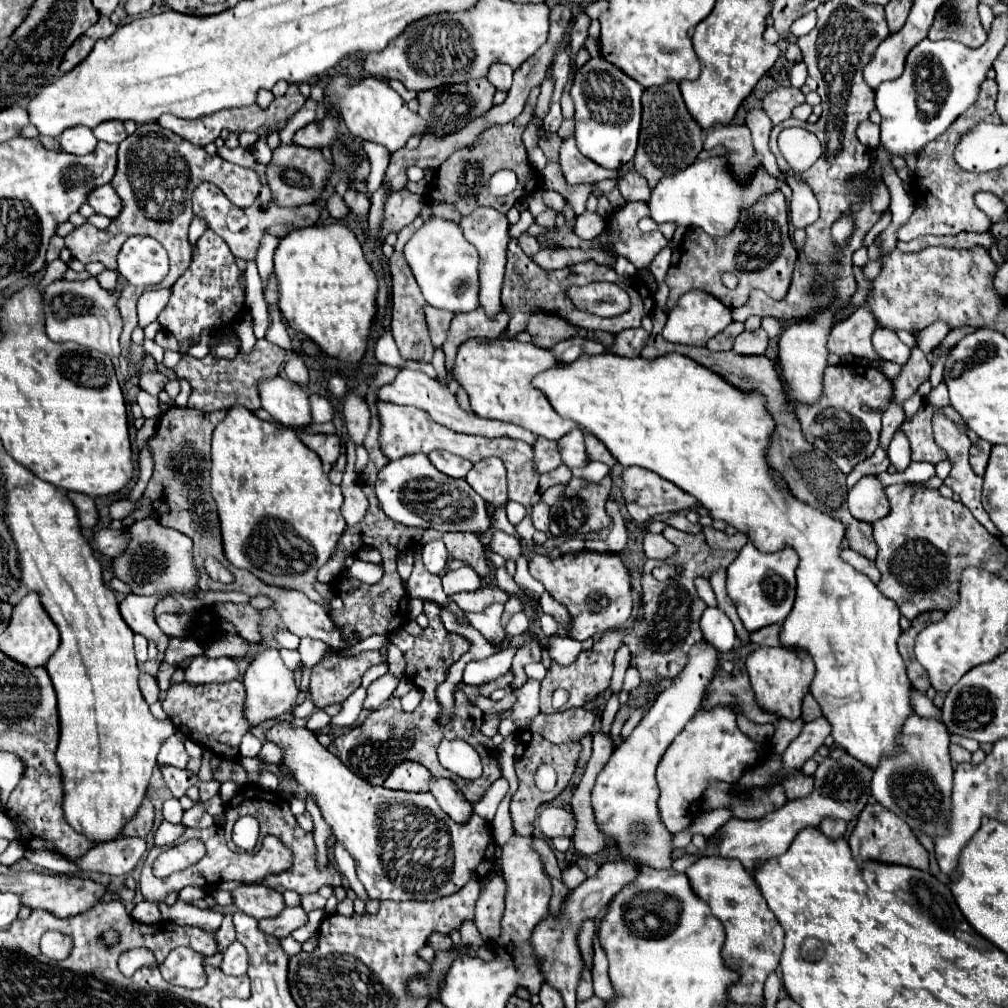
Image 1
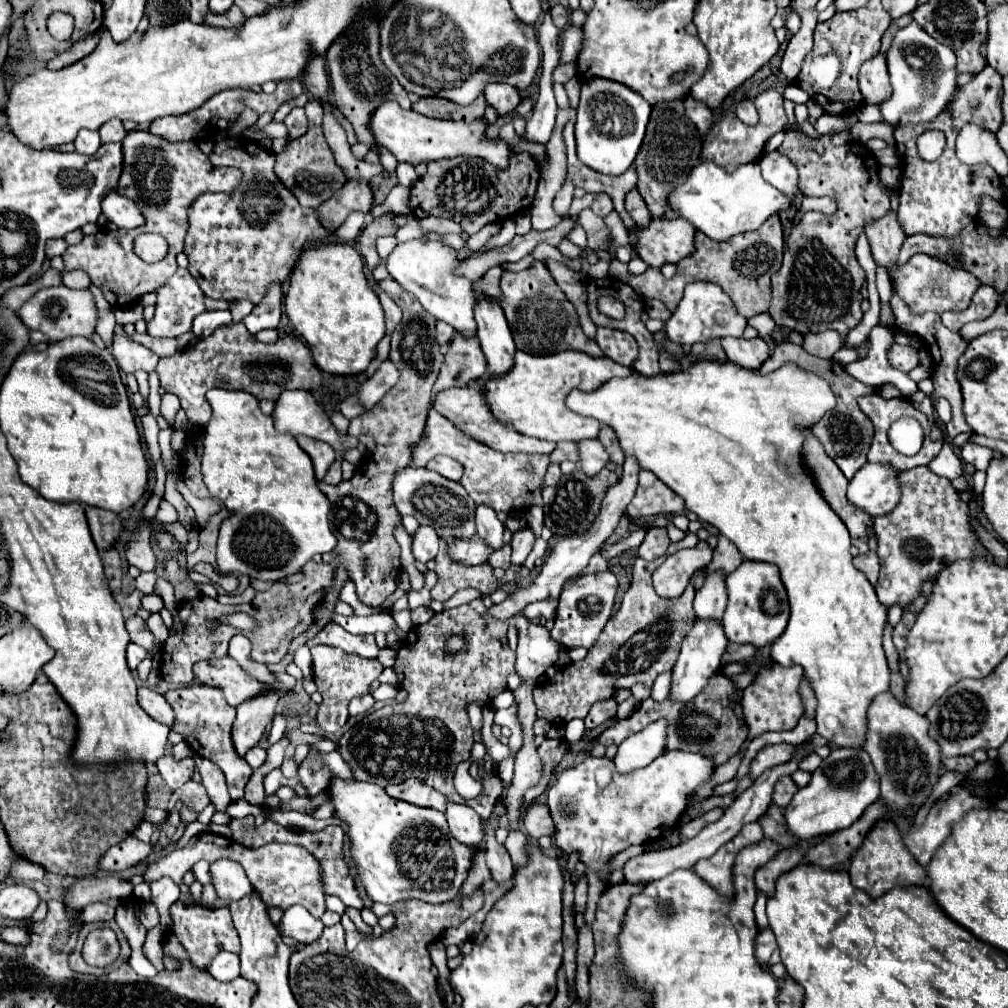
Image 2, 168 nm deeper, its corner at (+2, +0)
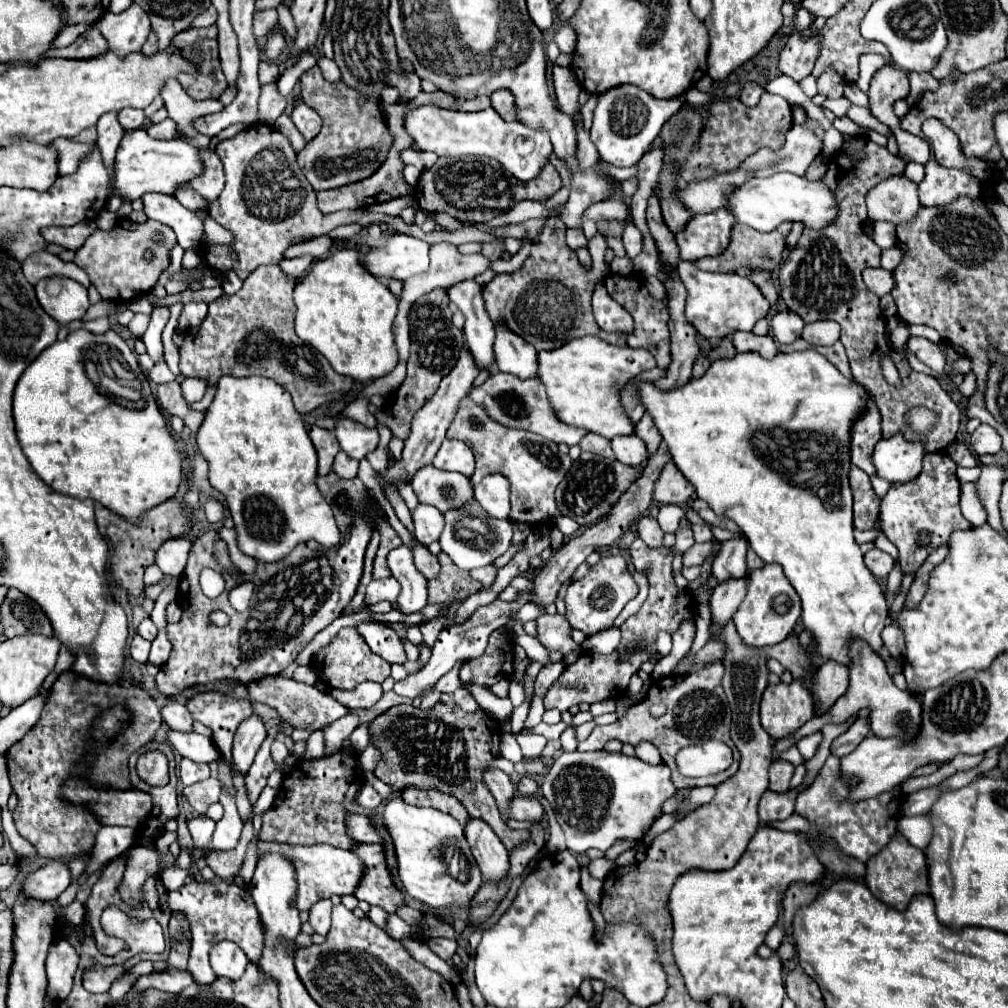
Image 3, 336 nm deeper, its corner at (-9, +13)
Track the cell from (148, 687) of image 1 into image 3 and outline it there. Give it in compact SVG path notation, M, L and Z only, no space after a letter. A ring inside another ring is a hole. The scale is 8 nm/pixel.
M175 698L165 700L165 704L161 708L161 716L163 716L163 720L169 728L175 728L175 730L181 730L181 732L193 730L193 718L191 718L189 710L185 708L185 704L177 702Z

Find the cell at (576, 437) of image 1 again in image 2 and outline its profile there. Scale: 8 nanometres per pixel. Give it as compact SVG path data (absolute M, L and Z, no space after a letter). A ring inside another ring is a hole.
M584 441L578 443L580 447L580 467L588 475L596 475L610 463L610 455L600 441Z

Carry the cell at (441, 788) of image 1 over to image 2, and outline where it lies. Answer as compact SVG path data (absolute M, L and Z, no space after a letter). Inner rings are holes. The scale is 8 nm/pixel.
M448 803L446 819L450 825L450 835L456 841L464 843L466 847L480 851L484 831L482 831L482 819L476 815L474 809L470 809L468 805Z

